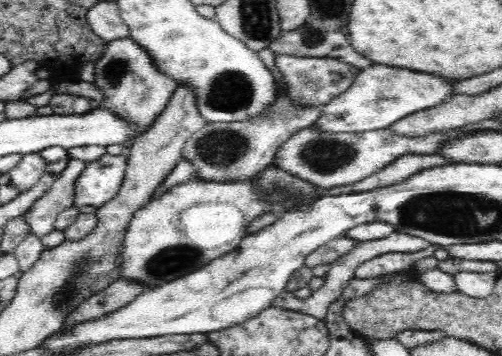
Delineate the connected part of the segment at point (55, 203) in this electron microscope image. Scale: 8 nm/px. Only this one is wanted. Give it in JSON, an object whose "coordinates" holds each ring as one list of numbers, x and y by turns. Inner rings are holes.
{"coordinates":[[70,158,60,178,23,216,31,234,41,238,55,229,57,216,74,204,74,184,86,164,83,160]]}

